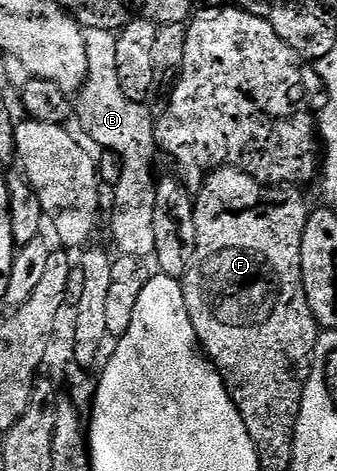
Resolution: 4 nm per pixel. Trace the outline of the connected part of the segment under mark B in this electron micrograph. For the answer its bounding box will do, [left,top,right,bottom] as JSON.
[79,29,158,260]

